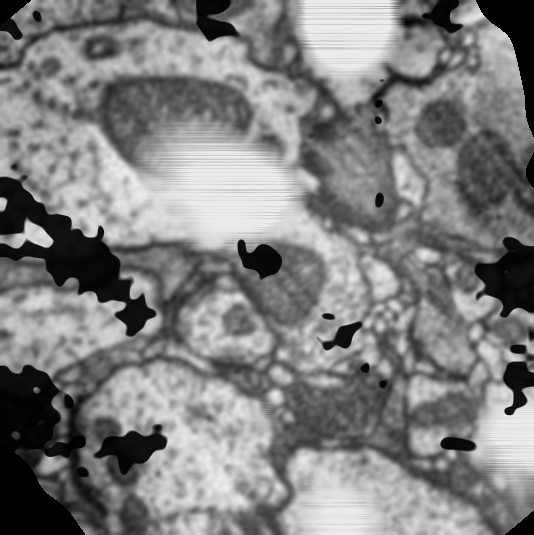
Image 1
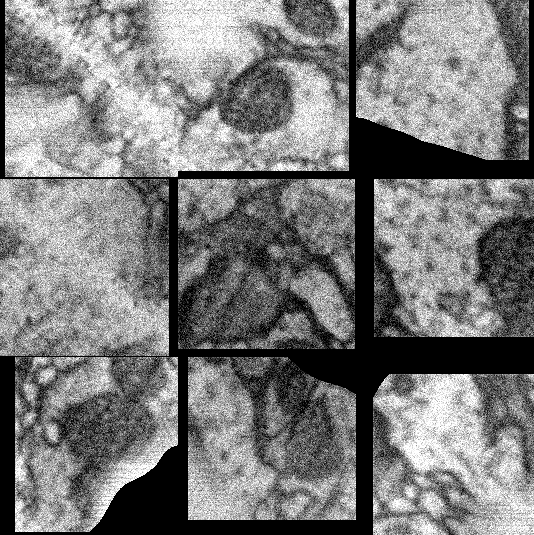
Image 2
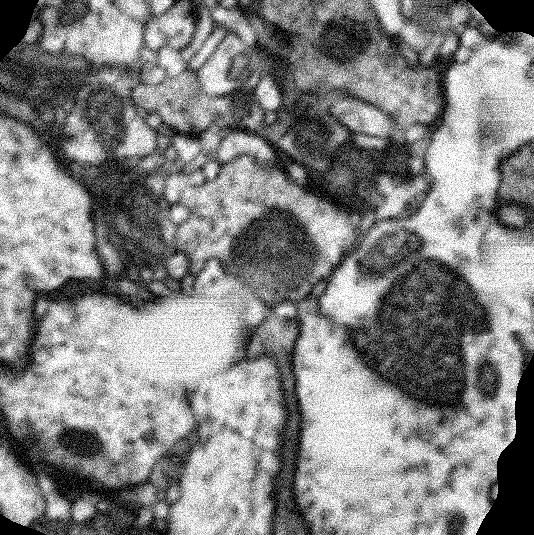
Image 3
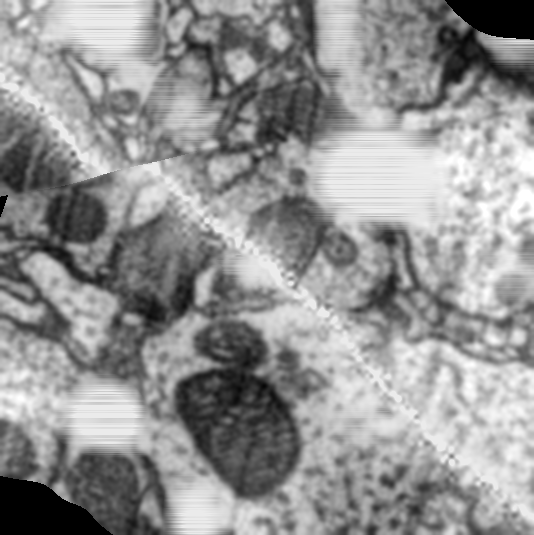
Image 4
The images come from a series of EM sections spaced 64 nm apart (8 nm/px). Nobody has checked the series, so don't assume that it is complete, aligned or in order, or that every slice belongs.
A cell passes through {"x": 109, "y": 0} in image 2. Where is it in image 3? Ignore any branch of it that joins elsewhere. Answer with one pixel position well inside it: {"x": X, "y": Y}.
{"x": 239, "y": 141}

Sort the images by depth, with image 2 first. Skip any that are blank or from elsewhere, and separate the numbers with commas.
2, 4, 1, 3

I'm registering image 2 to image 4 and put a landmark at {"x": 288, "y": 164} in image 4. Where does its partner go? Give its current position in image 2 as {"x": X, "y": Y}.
{"x": 240, "y": 165}

